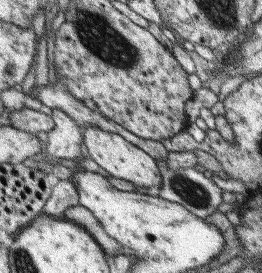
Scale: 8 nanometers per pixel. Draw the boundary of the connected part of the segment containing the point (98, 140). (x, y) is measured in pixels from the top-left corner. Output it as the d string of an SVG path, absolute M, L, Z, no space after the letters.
M92 126L86 128L85 137L85 144L89 150L90 158L110 172L112 176L122 180L129 180L148 189L150 186L162 186L165 181L162 170L158 166L158 159L146 152L142 147L130 142L130 139L125 136L104 130L102 127Z

